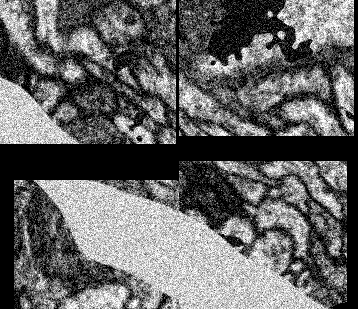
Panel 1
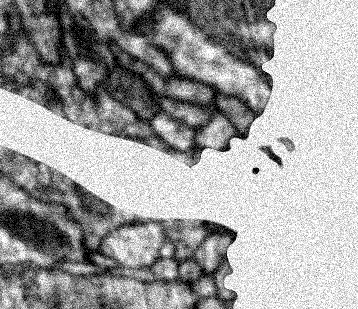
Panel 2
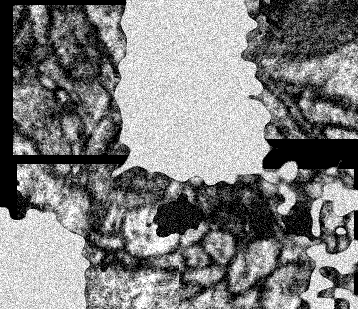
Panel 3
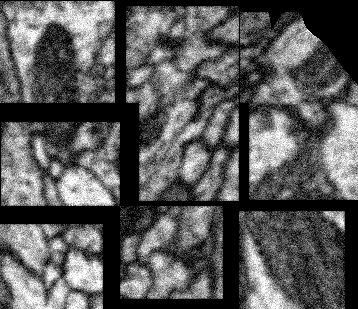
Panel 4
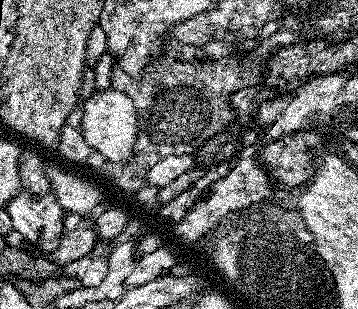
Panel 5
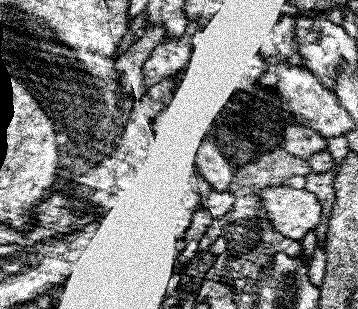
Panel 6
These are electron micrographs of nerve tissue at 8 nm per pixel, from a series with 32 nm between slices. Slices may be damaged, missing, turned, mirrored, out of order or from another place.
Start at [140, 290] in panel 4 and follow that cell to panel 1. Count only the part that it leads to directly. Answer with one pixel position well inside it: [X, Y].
[296, 196]

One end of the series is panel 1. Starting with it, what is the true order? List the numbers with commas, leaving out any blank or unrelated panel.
1, 3, 5, 6, 2, 4

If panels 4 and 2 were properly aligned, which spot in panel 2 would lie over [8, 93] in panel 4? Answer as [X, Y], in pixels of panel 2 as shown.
[39, 279]

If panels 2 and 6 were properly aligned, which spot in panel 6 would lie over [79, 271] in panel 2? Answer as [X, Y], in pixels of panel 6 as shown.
[321, 260]

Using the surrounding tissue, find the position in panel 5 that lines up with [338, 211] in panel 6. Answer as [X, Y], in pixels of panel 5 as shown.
[63, 112]

